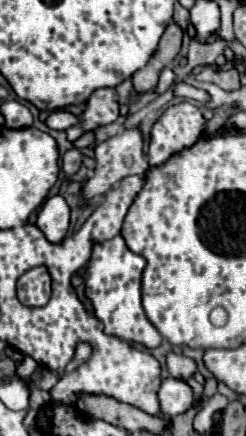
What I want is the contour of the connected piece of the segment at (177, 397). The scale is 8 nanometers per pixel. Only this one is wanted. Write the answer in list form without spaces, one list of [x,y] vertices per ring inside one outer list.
[[[165,378],[159,388],[159,402],[161,402],[161,410],[167,416],[175,418],[193,406],[195,402],[193,388],[185,380]]]

